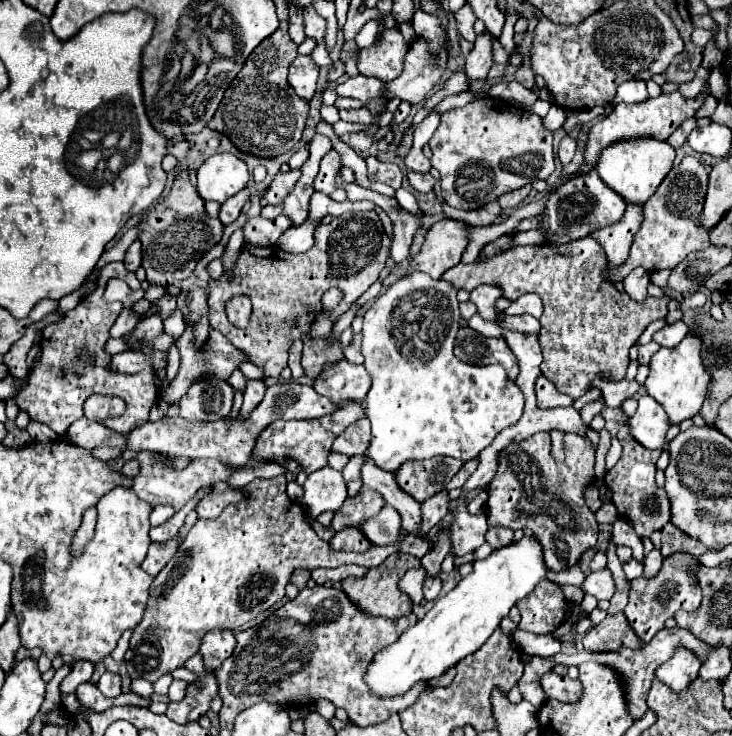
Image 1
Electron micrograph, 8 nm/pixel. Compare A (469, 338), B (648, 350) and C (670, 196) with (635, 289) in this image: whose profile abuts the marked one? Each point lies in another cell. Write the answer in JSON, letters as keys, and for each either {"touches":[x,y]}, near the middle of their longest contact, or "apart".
{"A":"apart","B":"apart","C":{"touches":[636,267]}}

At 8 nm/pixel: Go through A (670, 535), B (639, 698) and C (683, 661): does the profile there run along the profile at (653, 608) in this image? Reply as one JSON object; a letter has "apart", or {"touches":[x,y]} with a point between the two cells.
{"A":{"touches":[683,554]},"B":{"touches":[654,635]},"C":"apart"}

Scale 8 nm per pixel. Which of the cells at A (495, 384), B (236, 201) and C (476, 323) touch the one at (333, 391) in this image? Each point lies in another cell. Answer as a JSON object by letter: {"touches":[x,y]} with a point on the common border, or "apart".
{"A":{"touches":[371,381]},"B":"apart","C":"apart"}

